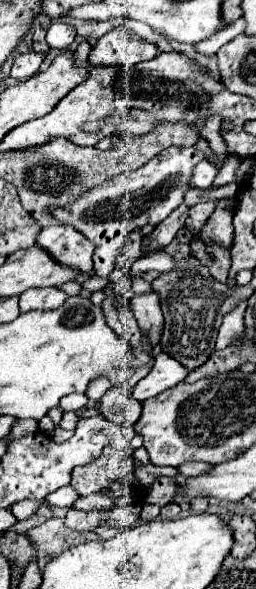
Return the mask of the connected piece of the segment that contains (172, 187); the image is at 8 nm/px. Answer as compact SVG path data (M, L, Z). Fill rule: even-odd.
M170 147L168 151L156 155L152 161L148 161L144 167L130 171L130 173L124 173L124 175L118 175L118 177L112 177L108 183L104 183L104 187L96 187L96 191L88 191L88 195L84 195L84 199L76 201L72 207L52 209L52 215L60 223L72 225L76 231L80 231L90 241L94 241L94 245L96 245L94 271L98 277L108 279L108 285L104 287L104 291L110 289L110 275L114 271L114 257L122 247L124 233L128 233L130 229L136 229L136 227L144 227L146 223L158 225L160 221L164 221L184 201L184 193L188 189L192 189L192 171L202 159L204 159L204 154L192 149L192 147Z

